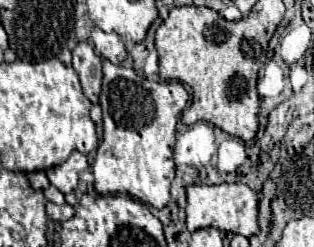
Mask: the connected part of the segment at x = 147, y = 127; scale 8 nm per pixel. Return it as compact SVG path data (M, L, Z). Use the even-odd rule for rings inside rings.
M104 61L104 83L100 93L100 107L104 113L104 137L102 143L98 145L96 159L92 165L94 189L102 195L128 193L156 209L166 207L170 201L170 181L174 179L176 173L173 161L176 123L186 101L188 93L178 81L168 81L168 83L148 81L146 77L136 75L134 69Z

